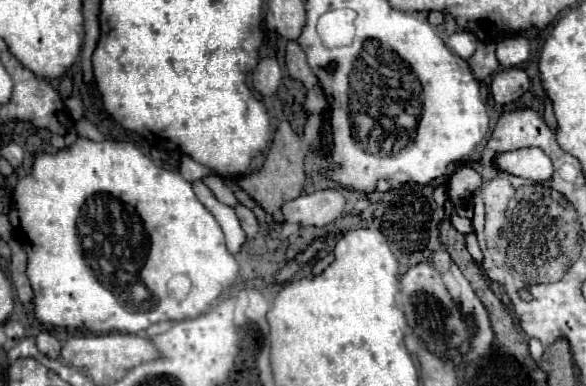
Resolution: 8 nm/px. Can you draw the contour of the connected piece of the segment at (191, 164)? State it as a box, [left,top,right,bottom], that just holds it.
[179,155,211,183]

